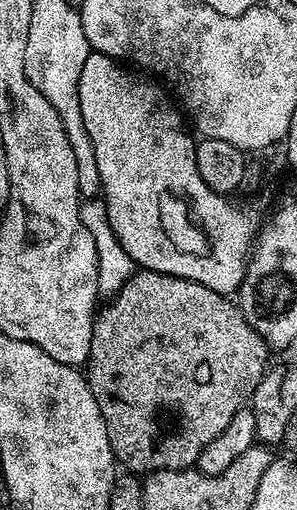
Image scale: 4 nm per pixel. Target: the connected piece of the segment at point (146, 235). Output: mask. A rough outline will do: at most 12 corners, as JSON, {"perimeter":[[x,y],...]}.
{"perimeter":[[92,52],[81,117],[136,267],[238,291],[249,211],[184,115]]}

